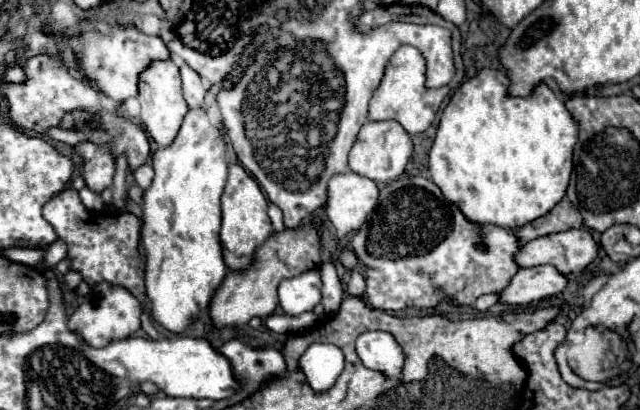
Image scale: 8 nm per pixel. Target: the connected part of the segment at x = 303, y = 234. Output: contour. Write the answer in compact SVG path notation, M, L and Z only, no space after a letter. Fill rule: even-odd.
M297 227L273 233L253 255L251 267L243 271L229 271L223 285L209 303L209 317L215 327L247 325L251 317L269 317L277 307L277 285L285 277L297 277L309 269L319 267L321 241L315 227Z

